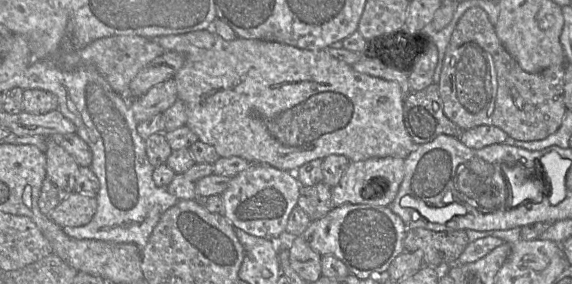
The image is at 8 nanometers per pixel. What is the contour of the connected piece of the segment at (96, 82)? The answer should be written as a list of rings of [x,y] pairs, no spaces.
[[[52,60],[32,62],[18,87],[23,90],[41,89],[56,95],[58,110],[75,125],[76,134],[92,151],[90,168],[100,182],[96,195],[97,210],[86,225],[62,227],[63,232],[79,240],[134,243],[143,249],[161,215],[179,200],[167,188],[154,183],[155,167],[149,162],[146,143],[137,131],[138,123],[129,101],[116,93],[93,66],[64,70]]]

